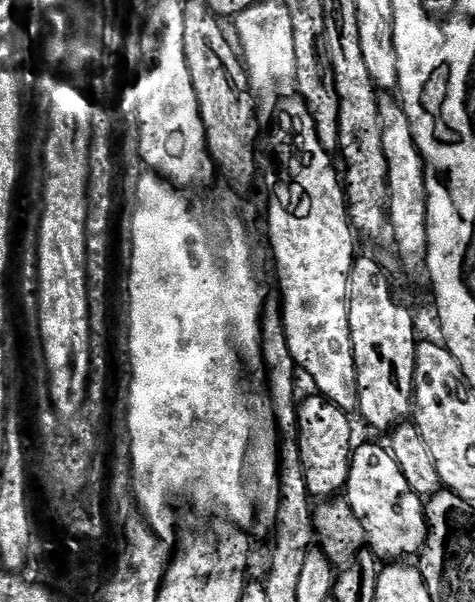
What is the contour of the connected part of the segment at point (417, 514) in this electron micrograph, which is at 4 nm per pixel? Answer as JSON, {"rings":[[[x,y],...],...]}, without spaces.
{"rings":[[[359,443],[352,451],[349,466],[349,482],[344,492],[353,513],[364,526],[367,545],[377,557],[384,560],[400,560],[408,554],[417,555],[426,542],[427,522],[423,497],[418,496],[405,481],[400,466],[385,445]]]}

